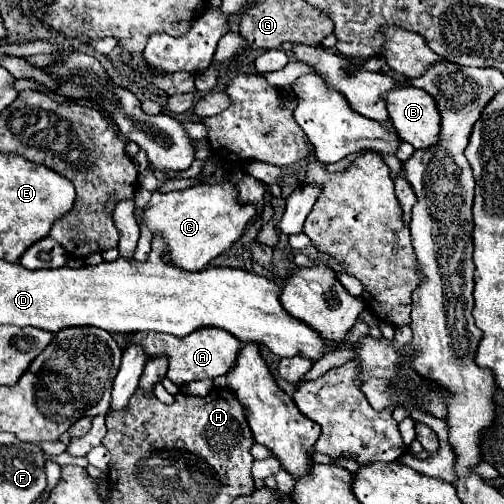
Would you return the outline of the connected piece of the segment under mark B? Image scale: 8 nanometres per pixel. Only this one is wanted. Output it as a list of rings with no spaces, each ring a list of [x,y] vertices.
[[[401,86],[389,90],[383,100],[401,140],[413,148],[427,148],[439,140],[439,112],[427,92]]]

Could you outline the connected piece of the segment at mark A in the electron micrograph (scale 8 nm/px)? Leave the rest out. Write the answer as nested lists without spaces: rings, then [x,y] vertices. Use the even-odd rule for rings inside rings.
[[[199,328],[185,338],[155,334],[155,332],[141,332],[141,334],[137,332],[137,334],[129,336],[129,344],[143,346],[147,358],[167,356],[169,358],[167,378],[179,388],[187,386],[189,382],[195,382],[195,380],[217,378],[217,376],[227,374],[239,354],[239,348],[241,348],[241,342],[237,338],[233,338],[229,332],[223,332],[221,328]]]

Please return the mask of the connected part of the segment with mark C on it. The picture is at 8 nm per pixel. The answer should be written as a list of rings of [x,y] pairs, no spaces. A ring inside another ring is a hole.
[[[221,182],[221,184],[199,184],[167,194],[153,192],[147,206],[143,210],[135,210],[135,216],[153,234],[165,238],[169,246],[167,254],[173,266],[187,272],[199,272],[213,258],[223,254],[243,234],[245,226],[255,216],[255,208],[239,206],[233,184]]]

